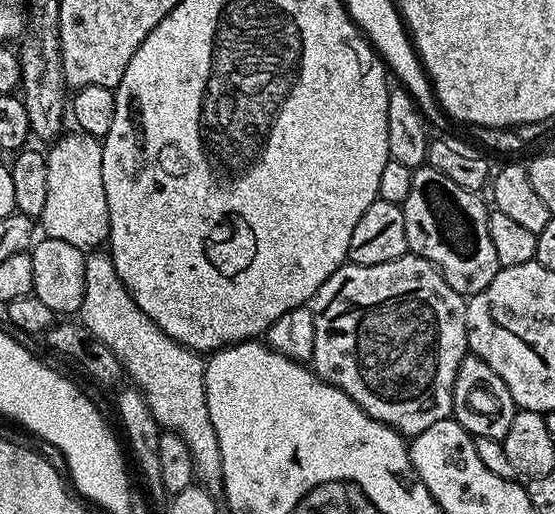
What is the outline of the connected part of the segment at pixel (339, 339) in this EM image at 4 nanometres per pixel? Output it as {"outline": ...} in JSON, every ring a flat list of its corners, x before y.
{"outline":[[406,254,395,258,391,262,379,262,375,266,363,266,362,264,344,263,319,286,319,290,313,295,311,307,315,318,315,350,311,367,316,372,318,378,326,380,331,386,343,390,355,401,368,416,391,426,406,438,418,436,427,426,435,426,435,422,443,422,450,419,453,414,453,387,455,386,455,374,463,362,463,358,469,352,467,342,467,326,465,325,465,305,466,297,451,290,440,272,429,264,421,256]]}

